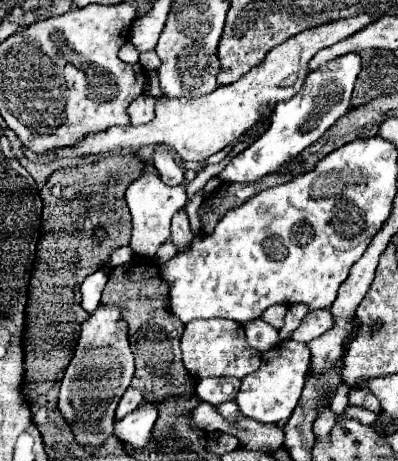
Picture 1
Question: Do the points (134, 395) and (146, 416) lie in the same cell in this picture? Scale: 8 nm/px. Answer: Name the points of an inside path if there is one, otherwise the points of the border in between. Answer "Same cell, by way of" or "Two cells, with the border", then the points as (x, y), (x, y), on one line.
Two cells, with the border (116, 422), (122, 420), (126, 414), (130, 414), (130, 412), (133, 412), (146, 402)

